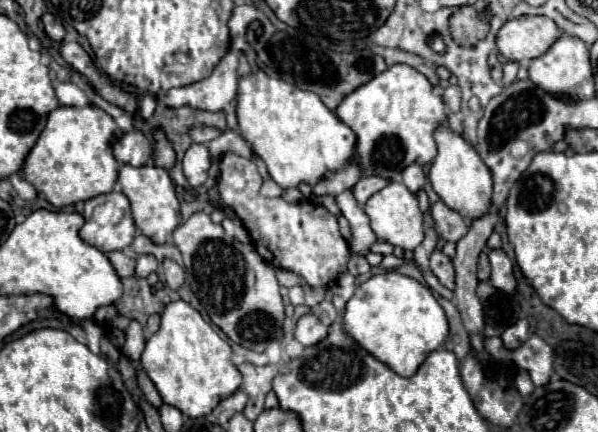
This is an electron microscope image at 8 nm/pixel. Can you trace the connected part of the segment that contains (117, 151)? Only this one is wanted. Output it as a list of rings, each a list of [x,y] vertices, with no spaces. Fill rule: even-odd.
[[[138,129],[124,133],[114,143],[112,149],[114,149],[114,157],[118,161],[132,165],[132,167],[142,167],[152,159],[152,145],[150,145],[148,137]]]

